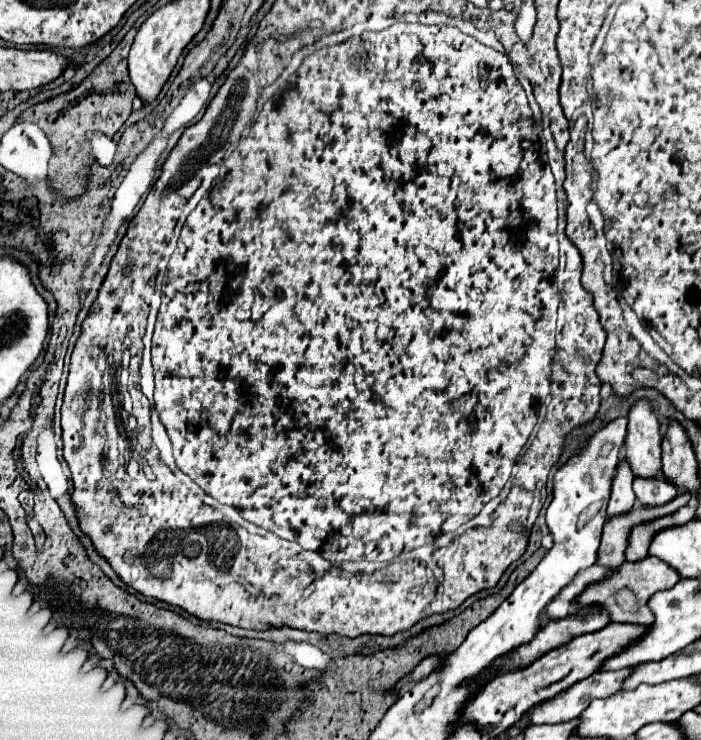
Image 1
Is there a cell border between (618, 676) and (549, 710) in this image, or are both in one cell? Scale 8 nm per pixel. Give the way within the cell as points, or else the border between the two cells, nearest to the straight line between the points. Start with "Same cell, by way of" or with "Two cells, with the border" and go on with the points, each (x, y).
Same cell, by way of (567, 709)

